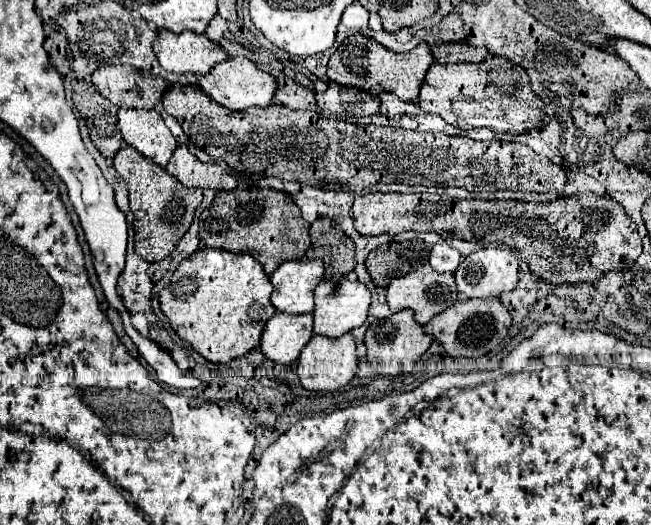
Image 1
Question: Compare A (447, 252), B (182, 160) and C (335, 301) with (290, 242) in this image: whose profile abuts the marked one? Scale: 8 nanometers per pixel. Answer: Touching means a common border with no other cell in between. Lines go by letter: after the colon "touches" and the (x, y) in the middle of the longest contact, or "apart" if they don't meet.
A: apart
B: touches (226, 190)
C: apart

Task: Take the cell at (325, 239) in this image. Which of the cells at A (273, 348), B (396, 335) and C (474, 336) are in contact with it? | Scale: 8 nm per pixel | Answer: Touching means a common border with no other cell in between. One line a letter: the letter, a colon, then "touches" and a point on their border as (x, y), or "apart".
A: apart
B: apart
C: apart

